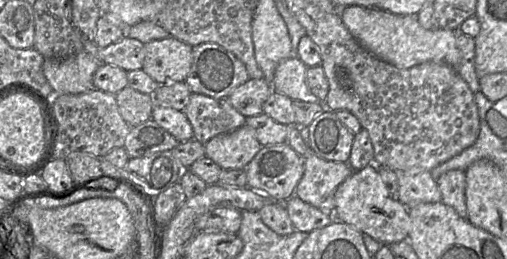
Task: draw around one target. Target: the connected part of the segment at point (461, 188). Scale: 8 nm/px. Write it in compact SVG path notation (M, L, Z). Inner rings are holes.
M450 170L442 174L436 183L441 193L441 202L452 207L461 218L467 219L465 171Z

